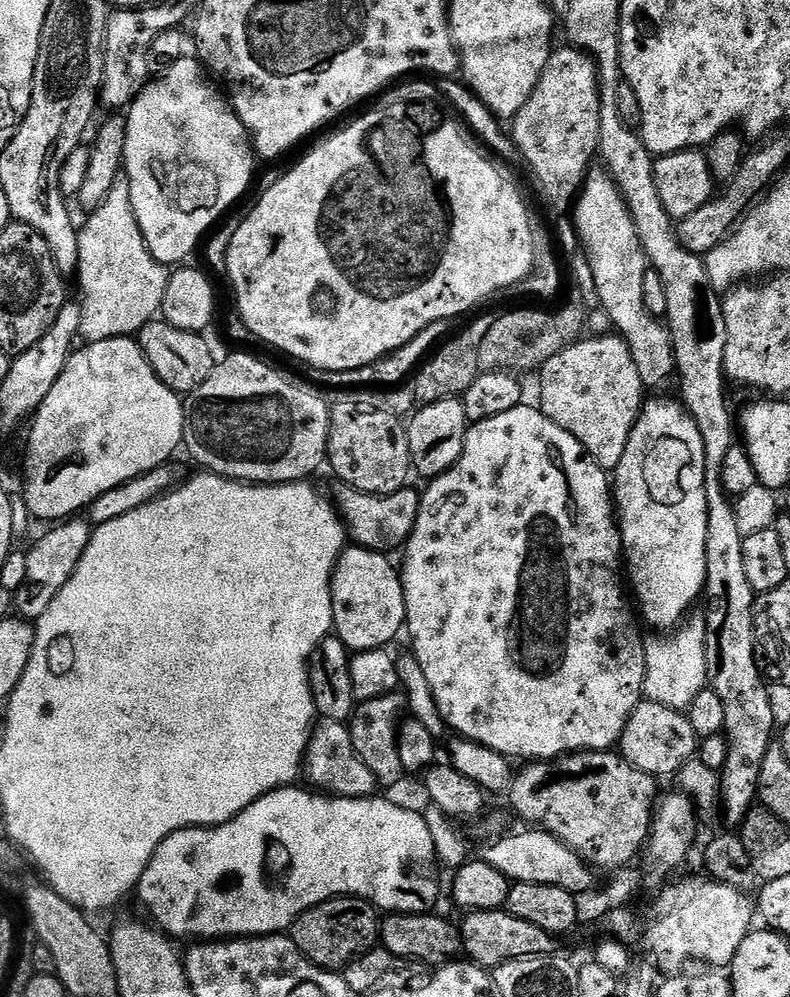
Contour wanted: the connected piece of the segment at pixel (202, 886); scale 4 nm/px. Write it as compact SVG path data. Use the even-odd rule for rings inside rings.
M300 787L275 788L273 792L268 792L262 798L255 800L249 808L242 810L230 822L219 824L217 828L183 828L166 837L152 855L152 861L146 866L138 885L140 904L152 915L151 923L172 938L193 936L191 938L193 941L211 942L217 938L247 938L287 933L305 912L341 896L367 900L368 903L376 905L377 909L388 914L422 916L435 909L432 907L440 900L442 868L436 859L434 834L430 830L427 819L421 813L419 816L418 813L411 812L400 804L391 804L388 800L380 800L381 798L346 798L331 794L317 794L307 787L304 787L305 789Z

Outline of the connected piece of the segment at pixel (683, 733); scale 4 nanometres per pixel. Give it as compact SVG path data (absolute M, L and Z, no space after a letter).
M641 702L632 711L632 717L626 722L624 733L620 735L619 755L629 760L635 768L646 774L663 778L675 777L696 755L698 737L694 726L690 726L683 711L667 708L661 704Z

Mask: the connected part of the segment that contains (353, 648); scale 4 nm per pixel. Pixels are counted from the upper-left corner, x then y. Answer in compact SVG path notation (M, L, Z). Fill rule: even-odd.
M348 546L336 561L332 572L332 627L335 635L348 647L349 653L388 648L391 640L405 631L408 615L400 568L388 559L382 552Z

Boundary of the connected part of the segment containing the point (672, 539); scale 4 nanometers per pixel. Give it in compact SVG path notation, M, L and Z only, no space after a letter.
M649 399L640 409L640 417L636 419L626 442L622 462L614 469L614 508L618 513L622 556L626 561L626 576L630 581L631 595L638 605L643 623L653 624L656 630L679 629L685 623L692 603L699 596L701 599L706 592L708 491L704 483L707 469L702 434L688 409L679 399Z

